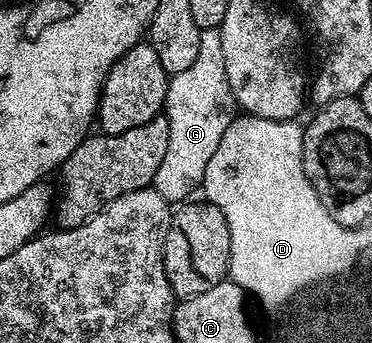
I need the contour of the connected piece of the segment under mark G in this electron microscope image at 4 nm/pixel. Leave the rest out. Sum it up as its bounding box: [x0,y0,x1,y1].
[152,29,238,204]

